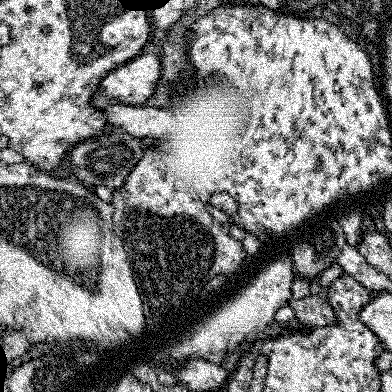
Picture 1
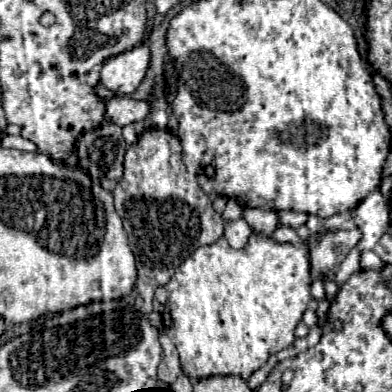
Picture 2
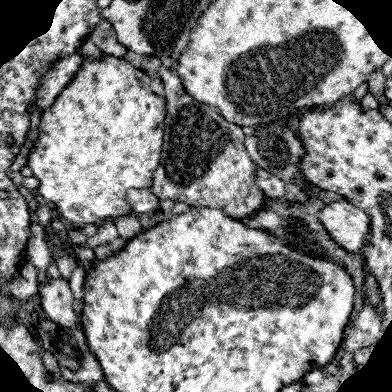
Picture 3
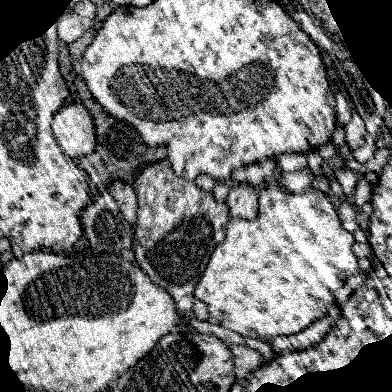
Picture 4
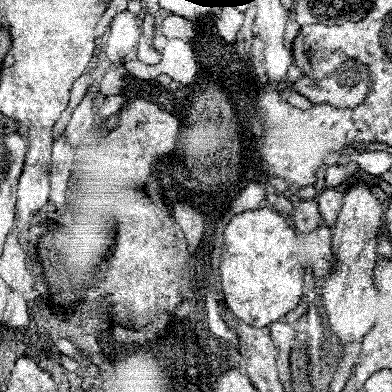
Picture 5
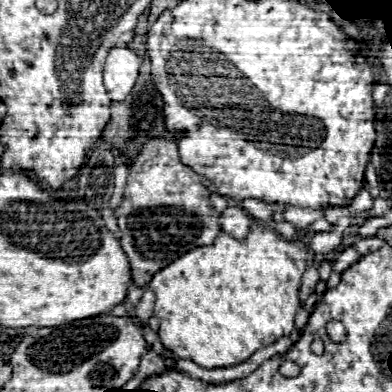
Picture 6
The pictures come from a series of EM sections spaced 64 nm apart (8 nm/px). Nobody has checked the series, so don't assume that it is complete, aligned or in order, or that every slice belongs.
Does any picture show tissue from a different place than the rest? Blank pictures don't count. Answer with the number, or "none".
5

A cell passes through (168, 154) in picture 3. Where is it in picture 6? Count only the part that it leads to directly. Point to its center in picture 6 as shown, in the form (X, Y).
(163, 214)

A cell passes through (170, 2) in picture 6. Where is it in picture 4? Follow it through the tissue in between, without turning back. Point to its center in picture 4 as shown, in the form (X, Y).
(120, 154)

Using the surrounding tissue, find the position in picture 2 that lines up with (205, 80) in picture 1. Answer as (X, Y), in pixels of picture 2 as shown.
(193, 65)

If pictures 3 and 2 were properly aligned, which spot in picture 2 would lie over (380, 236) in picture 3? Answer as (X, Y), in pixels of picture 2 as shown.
(113, 43)

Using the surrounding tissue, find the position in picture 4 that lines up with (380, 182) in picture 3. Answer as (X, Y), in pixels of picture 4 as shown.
(18, 163)

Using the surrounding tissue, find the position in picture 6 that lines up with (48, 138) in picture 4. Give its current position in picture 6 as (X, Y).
(97, 67)

